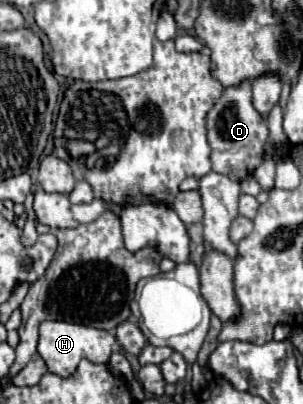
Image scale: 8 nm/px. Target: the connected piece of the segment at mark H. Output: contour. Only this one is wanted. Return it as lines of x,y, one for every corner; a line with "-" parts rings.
44,321
40,325
38,353
42,355
44,363
48,365
48,371
56,373
60,377
72,375
76,371
80,359
88,359
92,363
108,363
114,345
116,345
116,337
112,337
112,333
108,333
104,329
94,329
88,325
66,323
66,321

